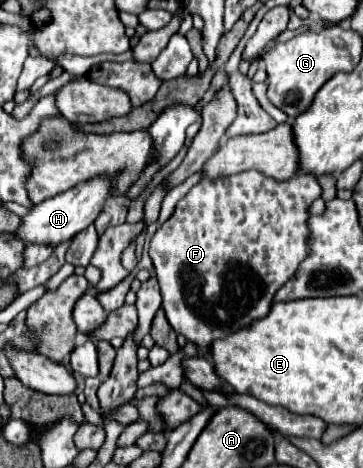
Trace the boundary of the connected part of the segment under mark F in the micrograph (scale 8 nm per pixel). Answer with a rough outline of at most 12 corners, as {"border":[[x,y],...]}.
{"border":[[312,174],[202,180],[150,240],[210,354],[308,256]]}

